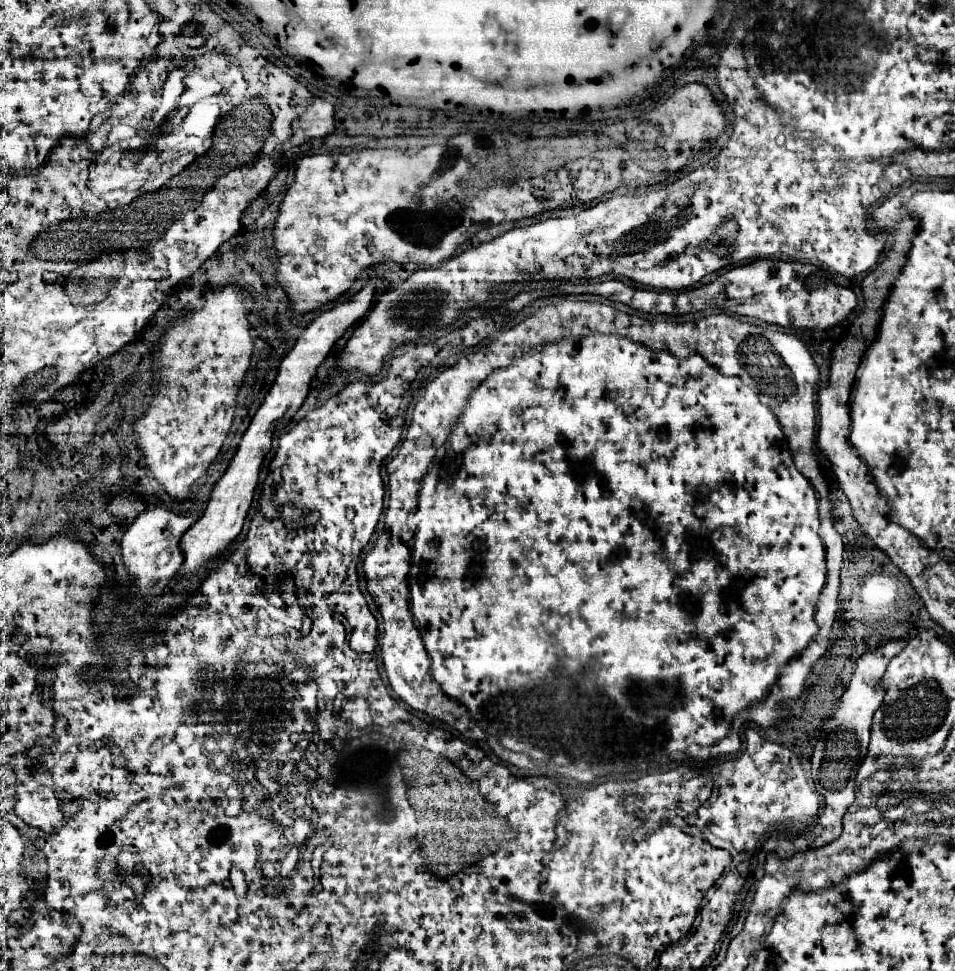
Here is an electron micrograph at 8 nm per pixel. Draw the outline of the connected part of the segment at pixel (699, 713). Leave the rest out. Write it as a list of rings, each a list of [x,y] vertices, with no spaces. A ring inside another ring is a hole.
[[[564,299],[556,305],[540,307],[516,327],[504,331],[490,345],[462,357],[456,365],[452,365],[450,369],[442,371],[436,379],[432,379],[426,385],[422,399],[414,407],[416,413],[412,417],[412,423],[408,427],[404,441],[398,445],[394,457],[386,465],[388,479],[390,479],[390,501],[388,501],[388,511],[384,519],[384,531],[380,533],[374,547],[364,557],[364,575],[368,583],[368,593],[372,595],[384,619],[380,651],[382,651],[384,669],[388,673],[388,681],[394,693],[412,709],[422,711],[430,717],[436,717],[448,723],[450,727],[458,729],[460,733],[466,733],[468,725],[474,719],[486,731],[484,741],[488,743],[488,747],[504,763],[512,764],[512,753],[526,753],[526,755],[544,753],[544,755],[566,755],[566,757],[544,757],[546,761],[554,761],[556,765],[578,765],[578,767],[588,767],[588,769],[592,765],[598,765],[598,771],[566,769],[568,779],[576,779],[578,783],[584,783],[584,785],[592,781],[608,779],[612,775],[628,775],[636,769],[644,771],[646,761],[656,763],[658,757],[670,755],[674,751],[686,751],[690,745],[710,747],[716,743],[712,747],[716,753],[704,753],[704,749],[694,751],[694,757],[698,759],[732,755],[736,753],[736,735],[740,729],[740,719],[736,719],[732,725],[734,715],[764,699],[766,703],[750,707],[750,721],[758,723],[762,729],[774,727],[780,719],[788,717],[788,709],[784,707],[784,703],[796,701],[802,695],[806,677],[812,665],[828,651],[830,639],[824,633],[832,631],[832,625],[836,621],[836,611],[838,611],[838,585],[840,585],[844,543],[834,529],[832,503],[828,499],[828,485],[820,473],[818,459],[814,453],[817,431],[815,393],[820,373],[804,341],[798,335],[788,335],[778,329],[772,329],[772,325],[764,325],[764,327],[750,325],[750,323],[738,321],[724,313],[704,317],[694,323],[682,323],[682,325],[676,322],[676,316],[655,316],[658,321],[646,321],[646,319],[616,311],[614,307],[604,305],[604,303]],[[680,341],[686,341],[688,349],[694,349],[696,353],[688,357],[676,357],[676,355],[682,355]],[[416,507],[422,515],[422,521],[414,535],[414,525],[410,525],[410,517],[416,515]],[[412,537],[414,537],[414,551],[410,553],[408,541]]]

